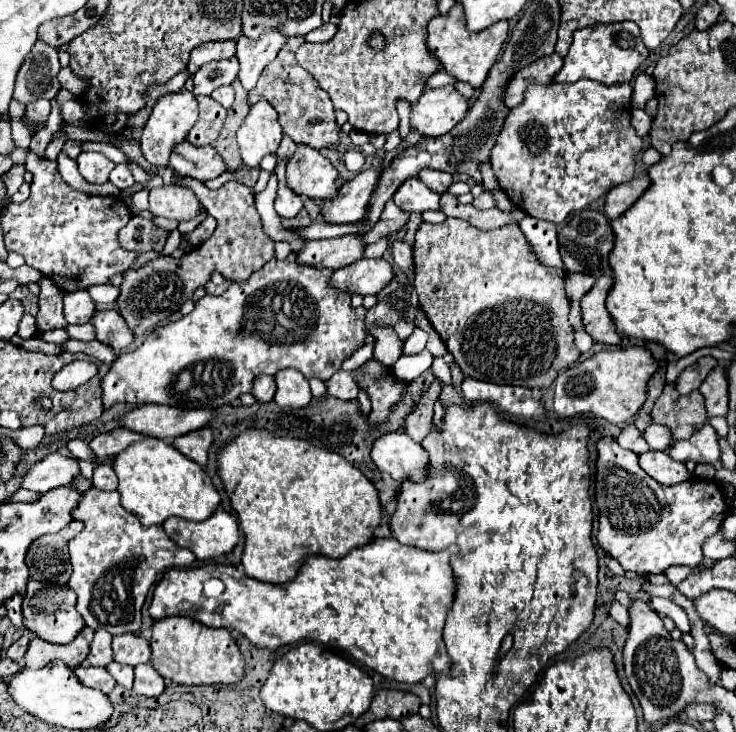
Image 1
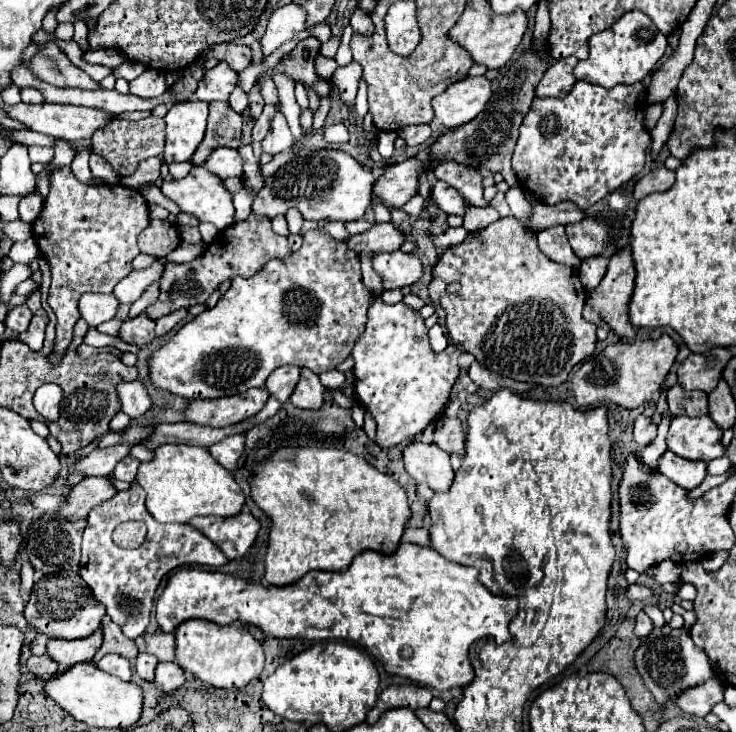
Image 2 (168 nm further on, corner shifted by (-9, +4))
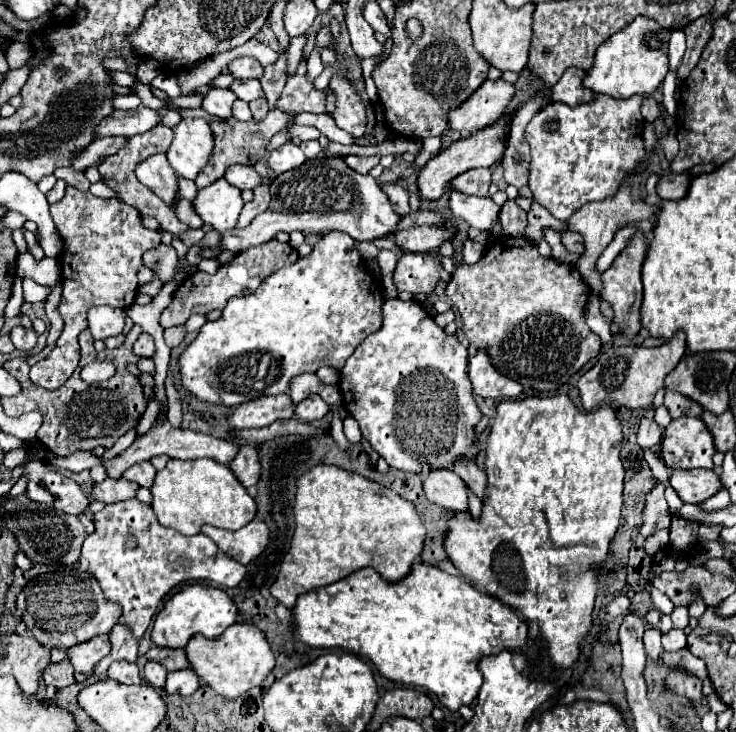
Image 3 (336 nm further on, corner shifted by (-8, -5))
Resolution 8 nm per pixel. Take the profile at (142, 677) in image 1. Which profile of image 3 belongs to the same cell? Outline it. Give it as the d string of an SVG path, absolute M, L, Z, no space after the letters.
M182 669L182 671L170 671L166 679L164 691L168 695L178 693L178 695L192 695L200 687L198 675L192 669Z

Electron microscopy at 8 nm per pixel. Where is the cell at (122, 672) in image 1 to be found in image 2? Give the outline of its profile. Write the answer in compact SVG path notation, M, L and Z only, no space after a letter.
M139 654L133 662L133 668L135 672L143 678L143 680L153 680L153 670L155 670L155 664L157 664L157 658L151 656L151 654Z

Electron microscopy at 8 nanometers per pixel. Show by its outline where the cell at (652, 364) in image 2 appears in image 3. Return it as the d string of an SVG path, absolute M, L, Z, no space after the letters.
M678 331L670 341L666 341L660 347L652 347L652 349L634 347L634 345L606 349L598 357L594 367L590 371L586 371L578 381L584 409L590 411L596 405L600 405L602 401L614 401L628 409L650 407L656 391L664 387L664 377L678 365L678 361L684 357L684 353L686 353L684 331Z

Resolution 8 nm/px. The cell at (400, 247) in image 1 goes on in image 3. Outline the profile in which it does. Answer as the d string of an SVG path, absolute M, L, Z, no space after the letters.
M382 183L382 189L388 193L390 201L396 205L396 211L406 217L410 213L410 207L408 207L408 189L398 185L398 183Z

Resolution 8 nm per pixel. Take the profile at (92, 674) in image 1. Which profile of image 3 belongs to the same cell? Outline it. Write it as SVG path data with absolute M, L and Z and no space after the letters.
M114 661L108 669L108 677L114 681L120 681L120 683L126 683L126 685L142 683L138 665L130 663L130 661Z

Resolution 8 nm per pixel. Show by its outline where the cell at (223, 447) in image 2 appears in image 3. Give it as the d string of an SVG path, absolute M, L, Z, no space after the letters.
M242 445L240 453L236 455L236 459L230 463L230 469L234 471L234 475L238 477L238 481L248 489L254 487L260 479L260 459L258 459L258 451L254 447Z

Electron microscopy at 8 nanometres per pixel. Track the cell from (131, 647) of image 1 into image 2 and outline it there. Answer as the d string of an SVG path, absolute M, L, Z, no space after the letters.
M165 632L143 634L135 640L139 652L147 652L157 656L159 662L173 662L175 660L175 636Z

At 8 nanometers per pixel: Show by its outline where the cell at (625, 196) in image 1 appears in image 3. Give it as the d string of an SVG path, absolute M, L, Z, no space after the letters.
M686 171L686 173L666 173L660 181L658 181L658 197L660 199L672 199L672 201L678 201L682 197L686 197L688 193L688 187L690 187L690 181L692 181L692 175Z

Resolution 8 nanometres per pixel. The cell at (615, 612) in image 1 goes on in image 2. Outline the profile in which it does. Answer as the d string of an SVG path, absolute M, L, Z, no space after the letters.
M639 612L635 618L635 634L639 638L645 638L651 630L653 630L653 622L649 620L649 616L645 612Z

